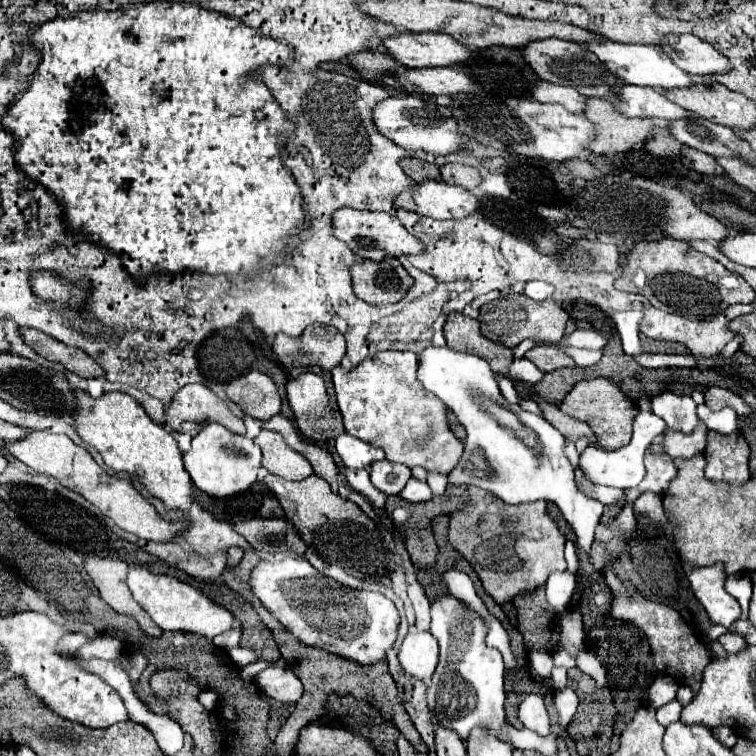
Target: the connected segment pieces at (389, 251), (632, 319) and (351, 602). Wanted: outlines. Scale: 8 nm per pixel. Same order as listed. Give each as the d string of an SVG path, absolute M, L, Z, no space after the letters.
M339 208L333 214L333 236L343 240L357 258L365 260L383 260L385 256L407 256L407 254L419 254L423 250L421 242L413 238L397 220L397 216L387 212L361 212L355 208Z
M621 312L615 314L615 324L623 342L623 350L629 356L637 356L643 348L639 342L639 324L641 324L643 314L641 312Z
M285 558L281 562L265 562L261 560L249 578L249 586L253 594L261 600L261 604L273 614L275 620L279 620L299 642L321 648L327 652L333 652L341 658L349 658L359 664L375 664L381 660L387 660L387 650L393 646L399 626L399 614L395 604L385 598L379 592L365 592L365 590L353 590L347 588L333 578L327 578L325 574L317 572L305 558Z

